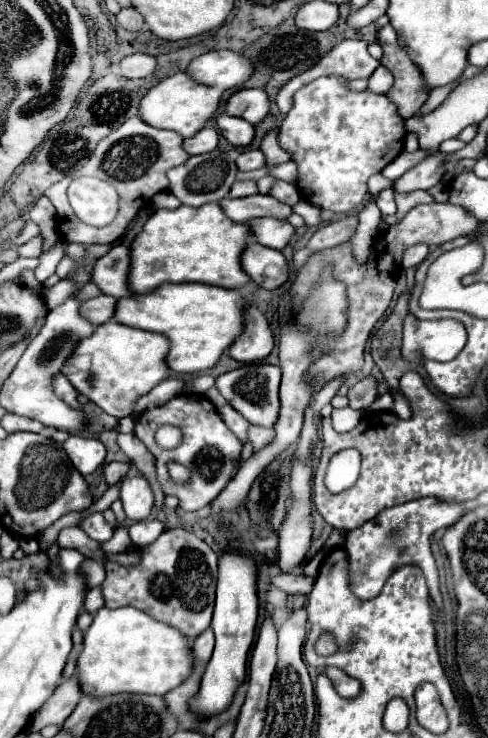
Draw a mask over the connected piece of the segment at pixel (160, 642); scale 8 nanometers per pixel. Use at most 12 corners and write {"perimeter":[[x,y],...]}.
{"perimeter":[[101,607],[77,677],[85,695],[165,695],[195,665],[187,635]]}

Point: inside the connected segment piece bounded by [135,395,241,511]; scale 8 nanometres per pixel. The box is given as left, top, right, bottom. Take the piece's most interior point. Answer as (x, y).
(210, 451)

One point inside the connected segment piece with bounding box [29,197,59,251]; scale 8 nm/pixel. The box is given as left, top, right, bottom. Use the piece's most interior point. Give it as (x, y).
(43, 213)

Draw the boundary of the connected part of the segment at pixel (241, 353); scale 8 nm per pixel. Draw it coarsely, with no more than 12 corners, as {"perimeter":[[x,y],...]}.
{"perimeter":[[255,305],[247,331],[229,355],[261,363],[273,349],[273,333]]}

